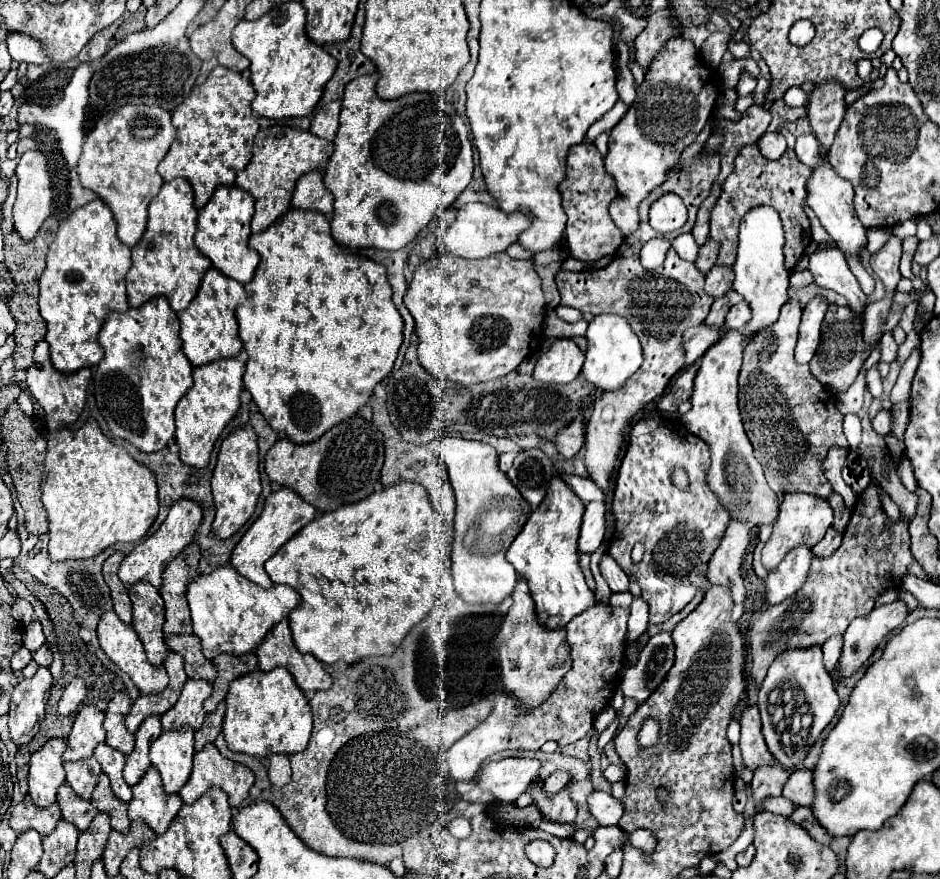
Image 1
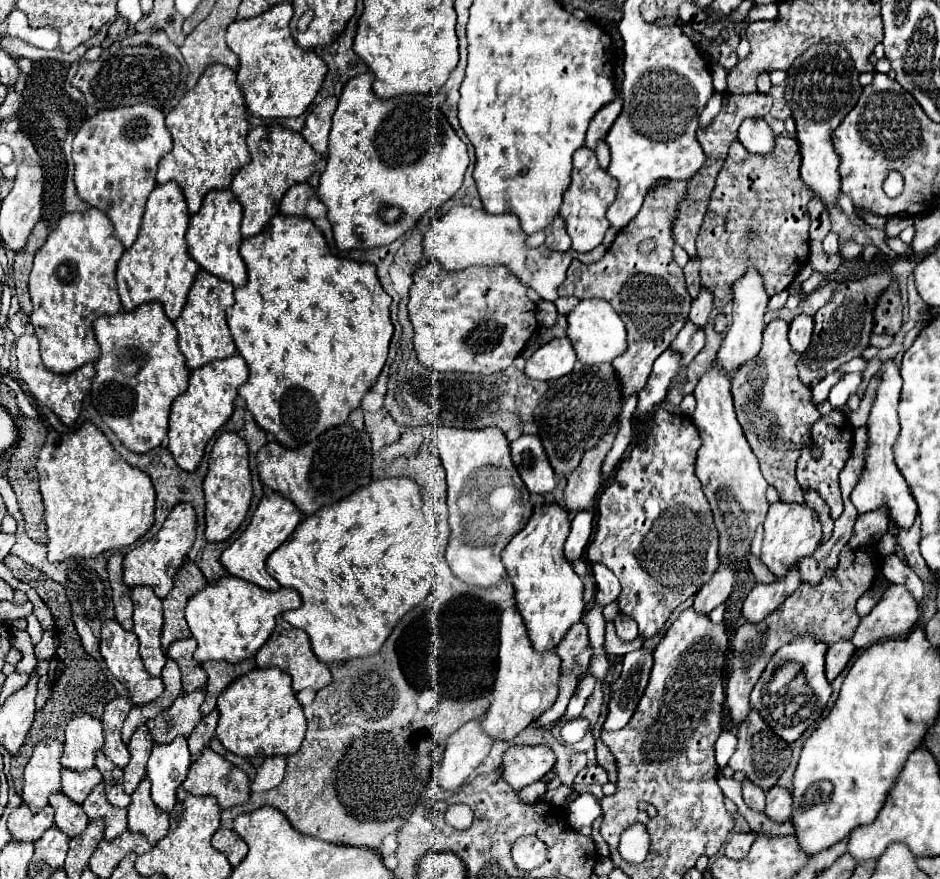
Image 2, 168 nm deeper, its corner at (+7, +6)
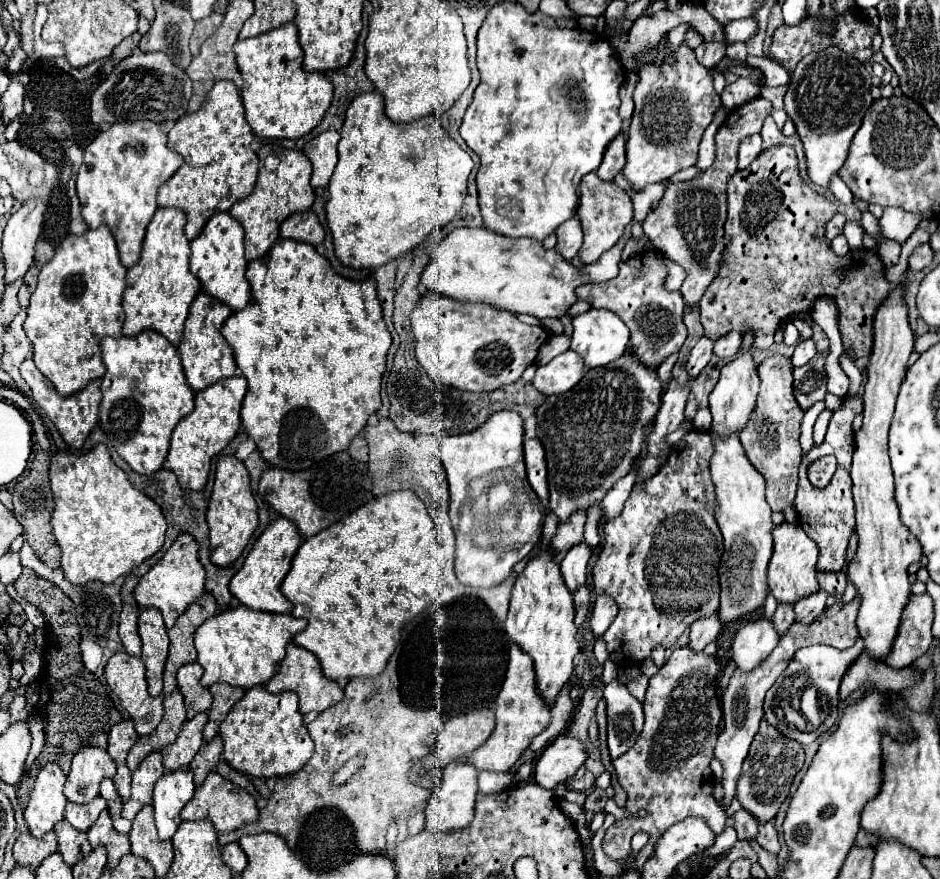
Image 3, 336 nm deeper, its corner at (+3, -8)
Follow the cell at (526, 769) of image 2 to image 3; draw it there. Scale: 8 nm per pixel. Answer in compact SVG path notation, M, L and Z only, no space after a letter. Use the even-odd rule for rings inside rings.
M559 735L545 751L541 751L537 759L535 779L541 787L555 789L559 783L571 779L577 769L585 765L587 757L589 751L581 741L569 735Z

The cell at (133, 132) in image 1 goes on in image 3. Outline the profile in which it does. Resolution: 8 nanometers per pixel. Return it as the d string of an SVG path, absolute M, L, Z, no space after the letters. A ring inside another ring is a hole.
M135 121L115 123L99 133L85 149L77 175L81 215L89 229L107 225L117 241L119 259L133 267L141 255L141 243L149 219L157 211L157 189L181 167L183 157L167 147L167 133L159 123Z

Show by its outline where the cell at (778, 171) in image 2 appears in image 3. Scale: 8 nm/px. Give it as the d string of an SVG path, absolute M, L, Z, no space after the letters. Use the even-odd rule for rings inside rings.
M789 145L765 149L747 169L737 171L729 179L727 201L729 215L725 223L725 259L719 279L715 279L715 283L711 283L707 289L707 295L703 295L703 335L709 339L719 339L729 331L737 331L741 335L751 331L755 335L753 347L769 349L773 345L775 331L785 319L797 313L811 313L817 299L829 297L835 301L839 311L839 333L845 353L851 359L867 357L871 351L871 317L893 285L885 279L885 265L877 253L861 249L851 251L845 257L837 257L831 251L829 241L825 239L825 225L835 215L837 205L819 195L801 179L795 149Z

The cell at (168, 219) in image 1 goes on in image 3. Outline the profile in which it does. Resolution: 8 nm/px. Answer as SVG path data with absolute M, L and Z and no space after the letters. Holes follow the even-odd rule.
M157 209L151 219L141 259L135 267L127 271L127 289L123 293L123 335L133 337L145 329L153 329L161 333L175 347L183 339L183 325L187 319L187 311L191 301L201 291L199 279L189 271L189 241L183 233L185 215L177 209Z

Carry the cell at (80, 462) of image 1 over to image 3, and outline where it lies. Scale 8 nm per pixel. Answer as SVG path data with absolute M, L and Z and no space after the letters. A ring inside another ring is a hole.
M97 445L87 455L81 457L67 451L57 451L51 457L49 479L55 499L55 511L51 521L53 535L63 553L61 567L65 571L65 577L73 585L85 585L89 581L113 583L117 577L127 575L163 547L167 523L159 505L147 499L147 495L143 495L141 491L131 487L127 475L113 463L105 445Z

